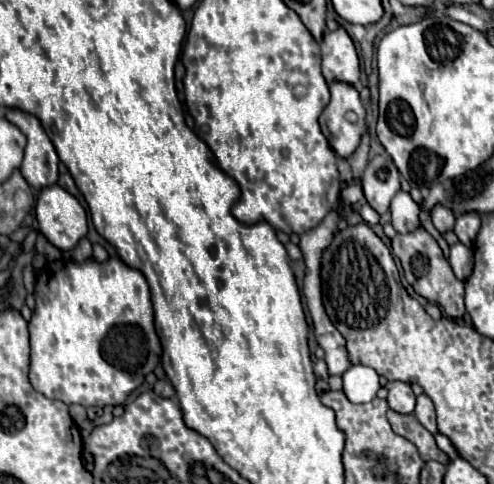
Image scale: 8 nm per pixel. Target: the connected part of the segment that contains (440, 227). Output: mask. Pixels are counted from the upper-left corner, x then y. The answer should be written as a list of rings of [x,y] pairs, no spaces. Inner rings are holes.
[[[435,207],[431,221],[439,233],[447,233],[447,231],[453,231],[455,215],[451,211],[445,211],[445,207]]]

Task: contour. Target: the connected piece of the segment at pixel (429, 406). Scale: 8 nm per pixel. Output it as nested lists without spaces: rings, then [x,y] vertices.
[[[419,395],[417,397],[417,407],[415,407],[415,413],[417,421],[433,435],[439,433],[437,429],[437,423],[435,423],[435,407],[433,407],[433,401],[427,397],[427,395]]]

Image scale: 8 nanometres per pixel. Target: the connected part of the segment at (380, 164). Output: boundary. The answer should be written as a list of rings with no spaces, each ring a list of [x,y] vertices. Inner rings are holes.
[[[377,155],[373,157],[363,173],[363,191],[367,203],[379,213],[387,213],[391,199],[399,191],[399,171],[391,157]]]

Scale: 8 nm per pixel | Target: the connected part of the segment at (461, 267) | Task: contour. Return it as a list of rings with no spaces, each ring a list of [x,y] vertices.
[[[461,243],[453,245],[451,253],[449,253],[449,263],[451,263],[455,277],[461,281],[467,281],[469,275],[473,273],[473,249],[465,247]]]

